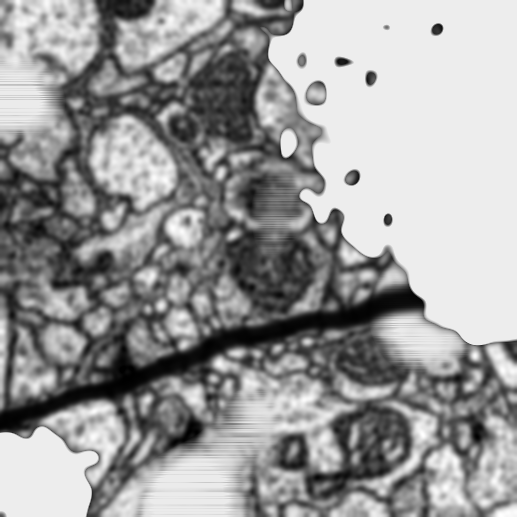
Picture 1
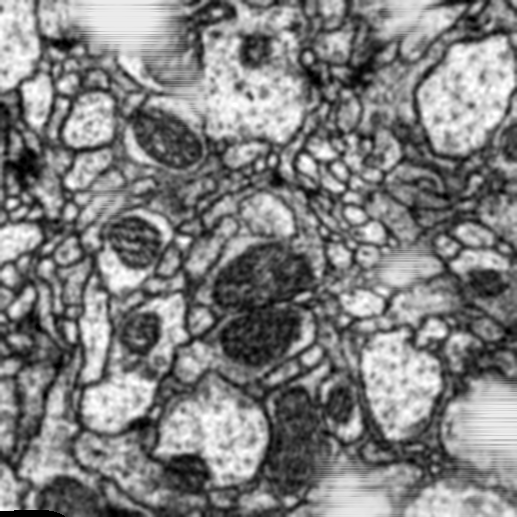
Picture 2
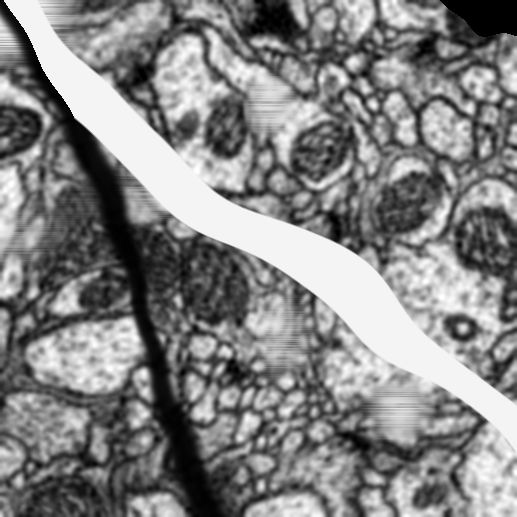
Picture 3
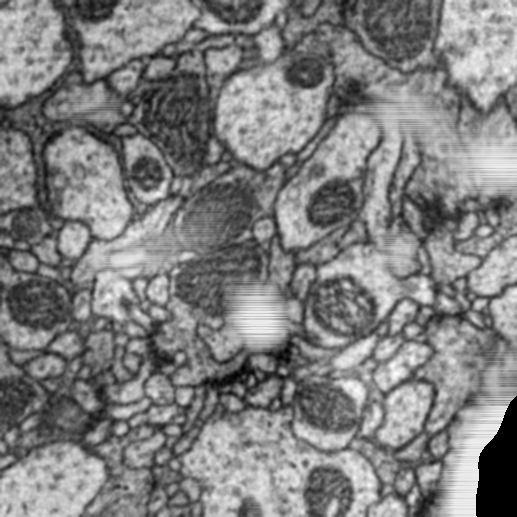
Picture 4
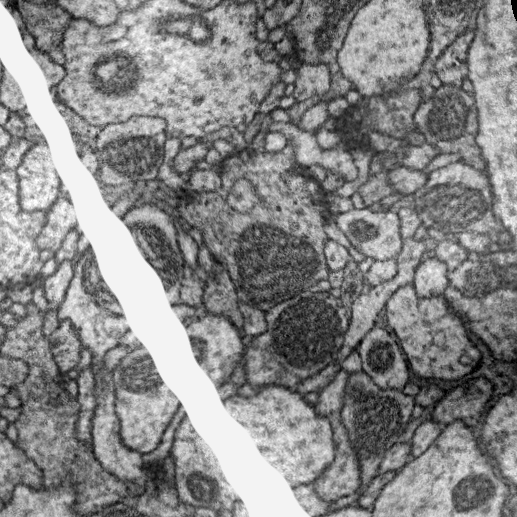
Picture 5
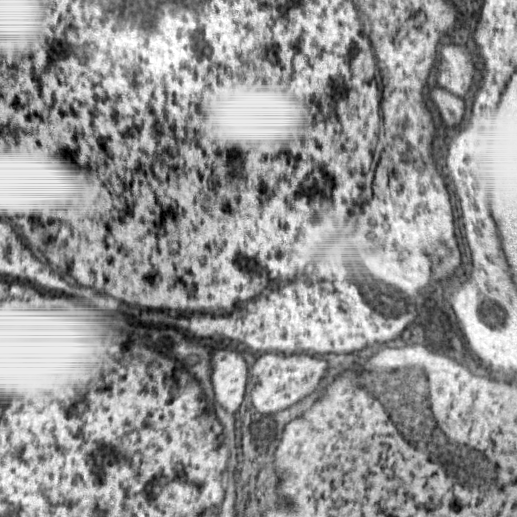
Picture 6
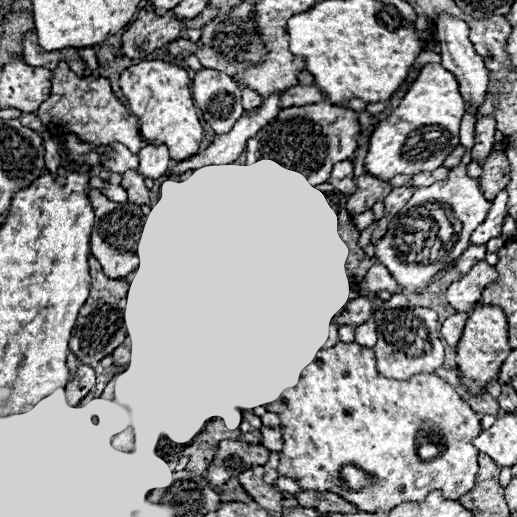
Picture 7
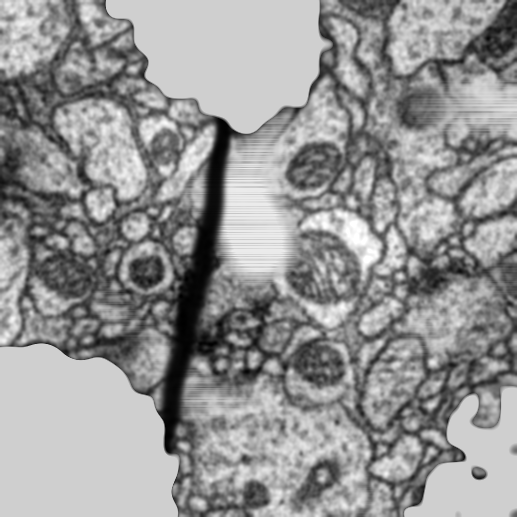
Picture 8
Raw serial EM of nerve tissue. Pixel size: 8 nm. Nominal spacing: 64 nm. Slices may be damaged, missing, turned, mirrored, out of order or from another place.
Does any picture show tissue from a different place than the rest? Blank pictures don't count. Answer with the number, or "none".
6

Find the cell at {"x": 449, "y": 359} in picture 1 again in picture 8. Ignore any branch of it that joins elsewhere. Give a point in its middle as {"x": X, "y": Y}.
{"x": 393, "y": 380}

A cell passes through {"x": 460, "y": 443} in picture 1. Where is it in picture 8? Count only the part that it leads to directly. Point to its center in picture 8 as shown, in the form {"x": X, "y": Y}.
{"x": 415, "y": 419}

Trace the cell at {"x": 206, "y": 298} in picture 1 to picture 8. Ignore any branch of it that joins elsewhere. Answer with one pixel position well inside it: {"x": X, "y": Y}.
{"x": 187, "y": 241}

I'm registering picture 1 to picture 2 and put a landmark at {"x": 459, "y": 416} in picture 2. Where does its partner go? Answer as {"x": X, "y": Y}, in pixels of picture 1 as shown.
{"x": 66, "y": 144}

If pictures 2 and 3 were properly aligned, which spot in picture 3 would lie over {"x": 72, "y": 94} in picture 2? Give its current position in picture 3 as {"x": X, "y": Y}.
{"x": 475, "y": 120}

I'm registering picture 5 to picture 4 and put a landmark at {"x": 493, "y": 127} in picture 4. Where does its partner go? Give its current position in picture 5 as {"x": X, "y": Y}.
{"x": 7, "y": 481}

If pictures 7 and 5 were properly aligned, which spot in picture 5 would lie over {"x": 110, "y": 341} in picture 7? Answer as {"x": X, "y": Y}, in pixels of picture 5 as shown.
{"x": 434, "y": 105}

